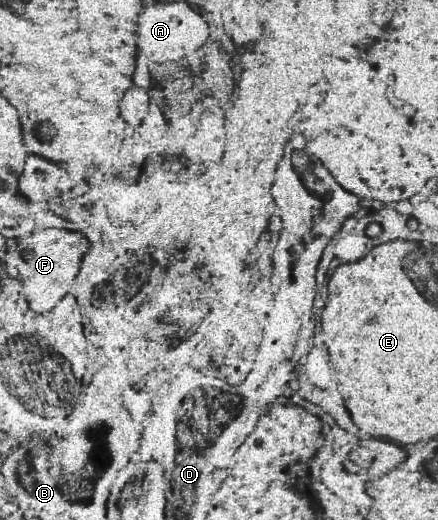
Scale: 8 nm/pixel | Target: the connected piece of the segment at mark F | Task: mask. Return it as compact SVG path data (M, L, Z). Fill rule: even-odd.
M45 228L35 232L29 238L19 240L19 250L17 250L17 258L19 258L19 278L25 284L25 296L29 306L35 312L47 312L51 310L59 300L63 300L69 290L71 284L79 272L81 266L81 256L87 248L87 240L81 238L81 234L71 228Z

